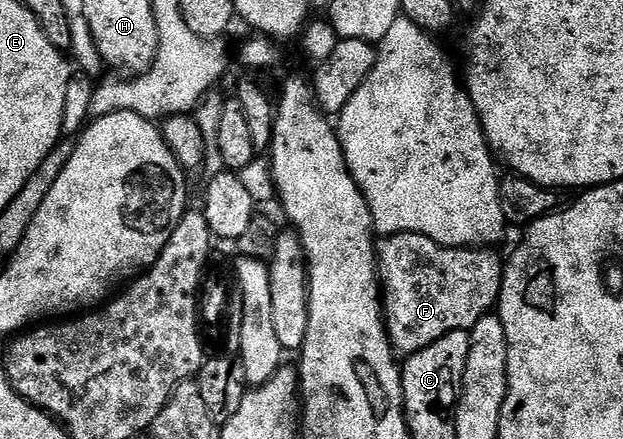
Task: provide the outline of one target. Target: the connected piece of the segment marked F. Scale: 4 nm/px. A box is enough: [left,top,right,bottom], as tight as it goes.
[377,233,504,356]

